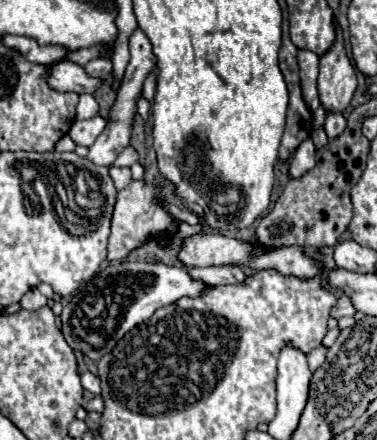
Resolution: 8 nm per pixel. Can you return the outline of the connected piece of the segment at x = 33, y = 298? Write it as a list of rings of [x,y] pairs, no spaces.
[[[32,288],[22,296],[20,304],[22,304],[24,310],[38,310],[38,308],[42,308],[46,304],[46,298],[38,292],[38,288]]]

